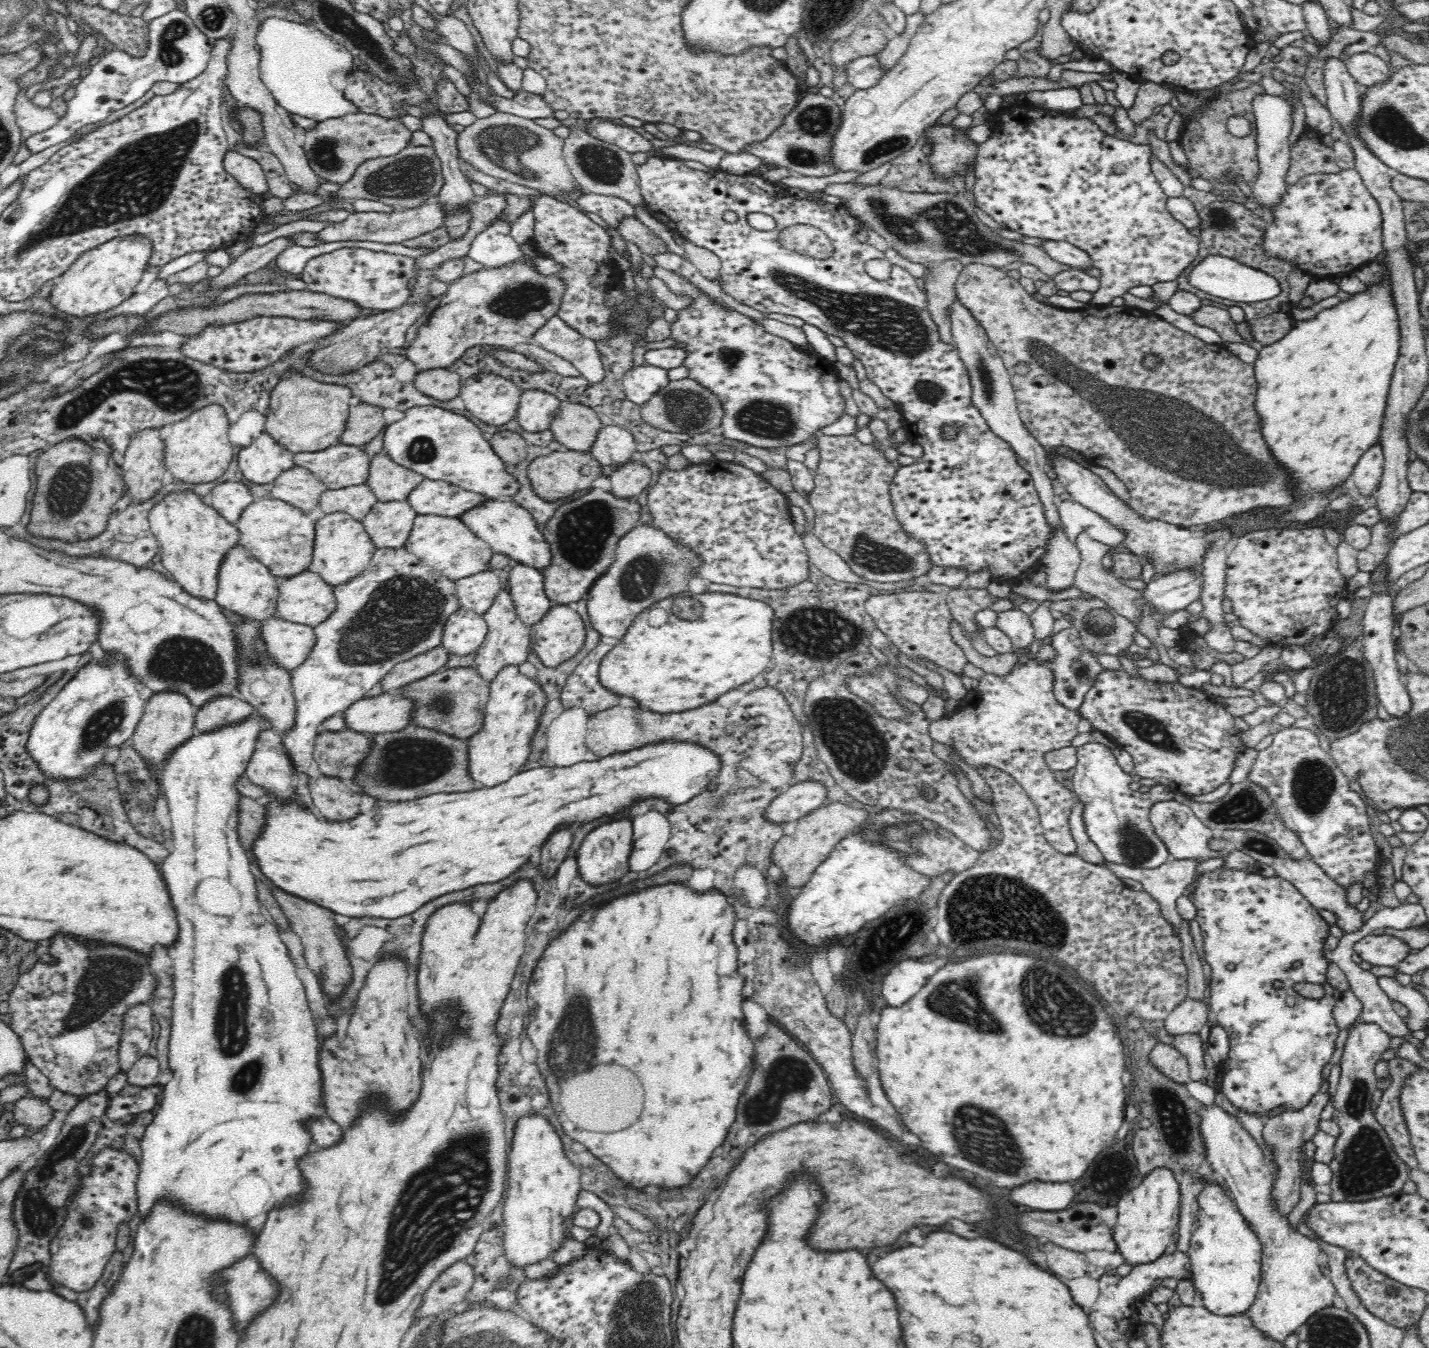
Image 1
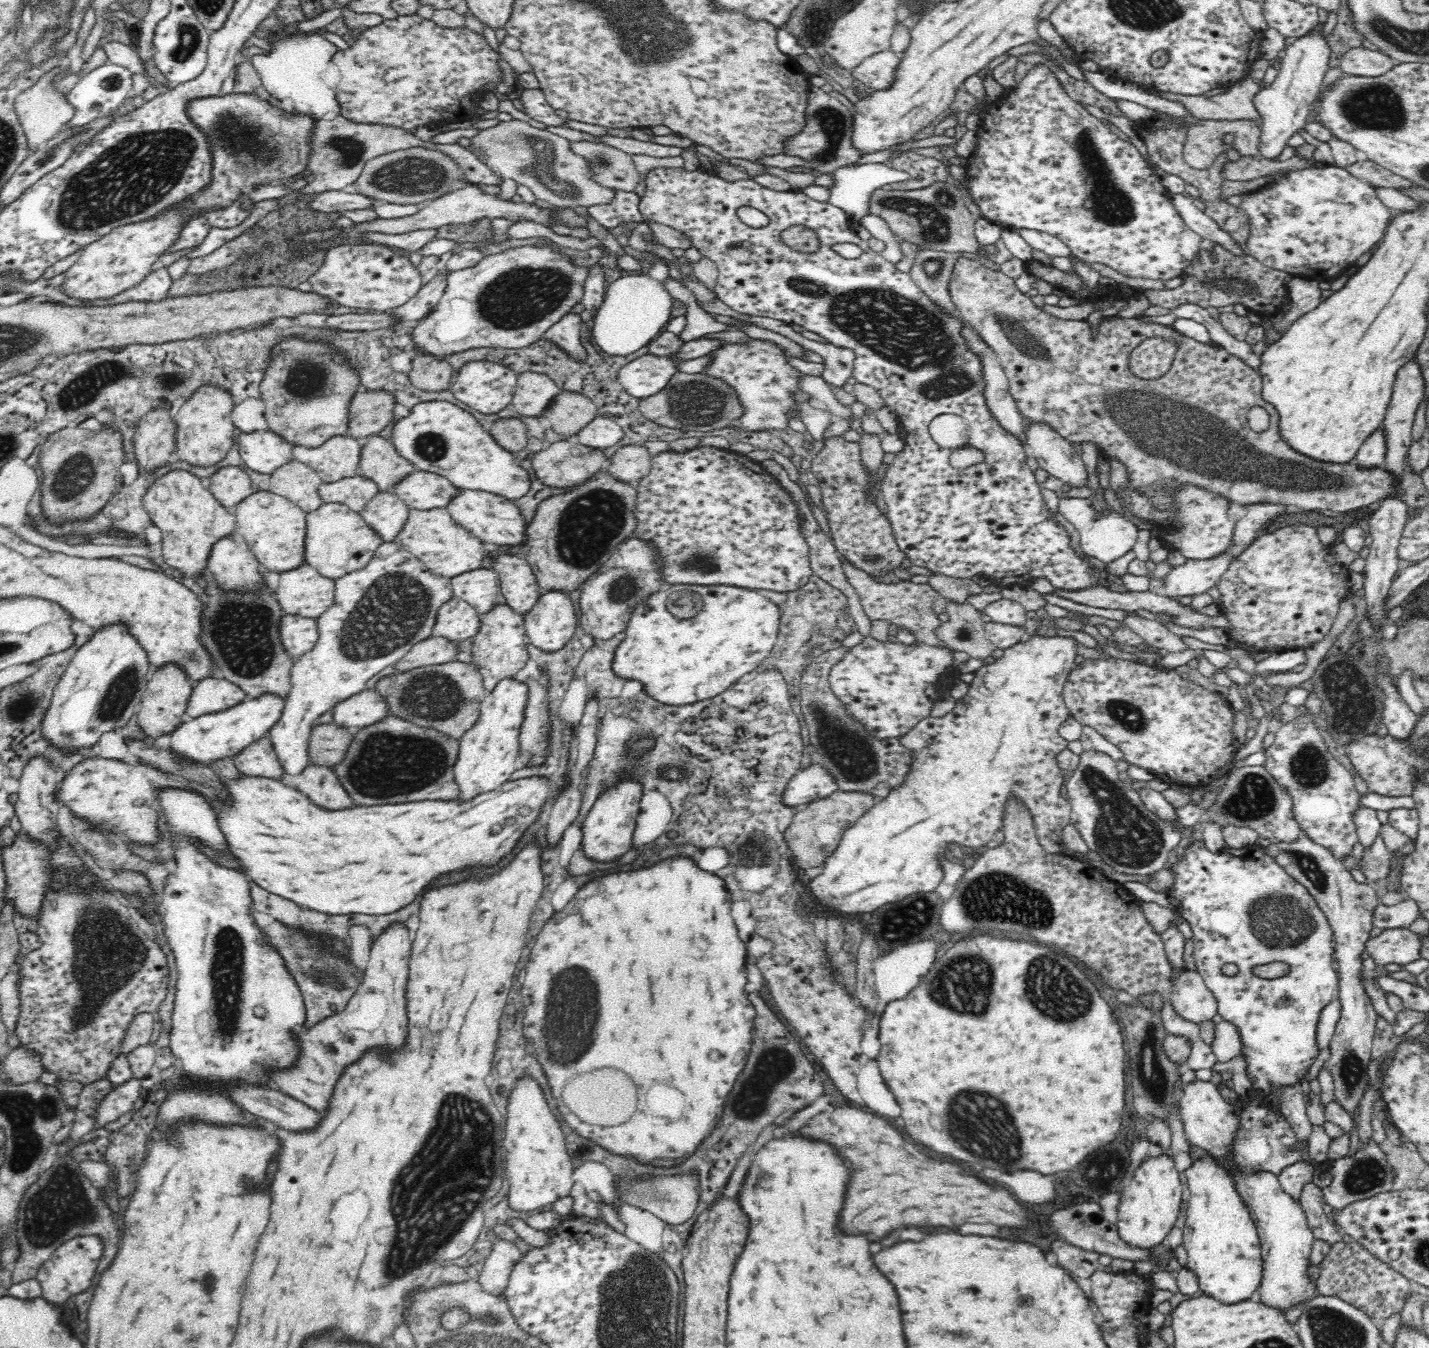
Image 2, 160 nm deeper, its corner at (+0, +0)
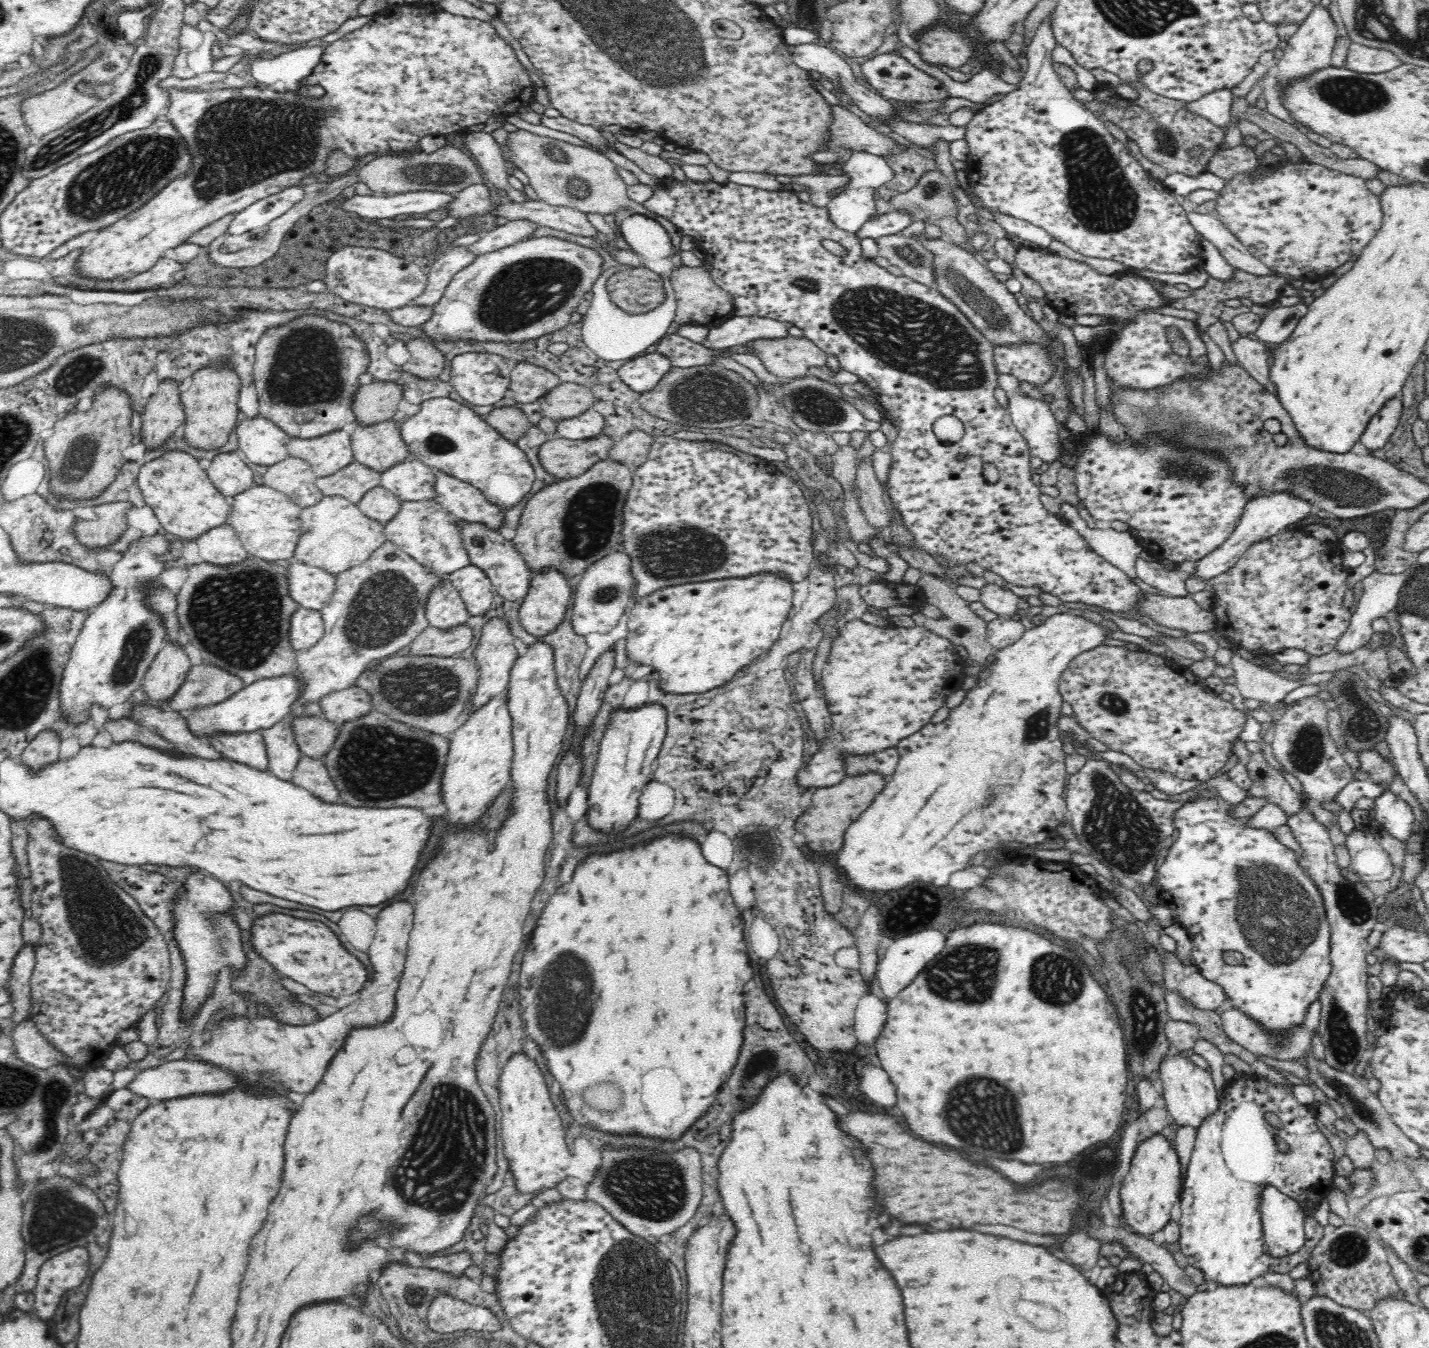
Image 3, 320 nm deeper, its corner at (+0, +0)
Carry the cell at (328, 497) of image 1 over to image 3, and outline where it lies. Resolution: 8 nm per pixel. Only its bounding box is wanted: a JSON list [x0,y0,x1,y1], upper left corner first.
[317,459,380,504]

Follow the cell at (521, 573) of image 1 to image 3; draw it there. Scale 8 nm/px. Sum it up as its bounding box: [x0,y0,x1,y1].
[456,521,533,601]

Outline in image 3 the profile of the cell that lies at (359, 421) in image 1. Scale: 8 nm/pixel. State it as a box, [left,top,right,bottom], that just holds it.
[352,381,403,426]

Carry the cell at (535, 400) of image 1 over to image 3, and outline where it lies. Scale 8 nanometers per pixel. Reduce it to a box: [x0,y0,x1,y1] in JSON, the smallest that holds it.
[509,358,561,402]

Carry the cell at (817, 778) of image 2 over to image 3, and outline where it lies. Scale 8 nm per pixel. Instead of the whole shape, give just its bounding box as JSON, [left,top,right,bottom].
[797,618,965,790]

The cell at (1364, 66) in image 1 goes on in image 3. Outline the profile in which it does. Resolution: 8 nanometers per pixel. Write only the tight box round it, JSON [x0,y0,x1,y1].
[1343,43,1402,73]

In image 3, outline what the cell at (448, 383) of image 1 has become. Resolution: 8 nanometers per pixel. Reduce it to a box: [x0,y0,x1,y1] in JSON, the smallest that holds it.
[402,338,446,379]

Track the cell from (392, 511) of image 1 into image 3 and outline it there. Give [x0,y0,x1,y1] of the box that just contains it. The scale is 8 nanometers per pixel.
[356,484,401,524]

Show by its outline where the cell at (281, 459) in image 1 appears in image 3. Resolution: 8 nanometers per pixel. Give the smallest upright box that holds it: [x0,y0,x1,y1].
[235,414,289,466]

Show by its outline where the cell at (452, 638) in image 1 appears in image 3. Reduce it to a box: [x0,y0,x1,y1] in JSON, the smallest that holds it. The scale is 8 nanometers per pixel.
[424,568,469,629]

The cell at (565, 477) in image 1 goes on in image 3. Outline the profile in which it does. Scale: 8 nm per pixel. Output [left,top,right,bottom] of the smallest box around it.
[539,432,615,479]

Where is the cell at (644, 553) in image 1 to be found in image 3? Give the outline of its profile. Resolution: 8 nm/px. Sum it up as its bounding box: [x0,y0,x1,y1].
[571,551,634,636]

